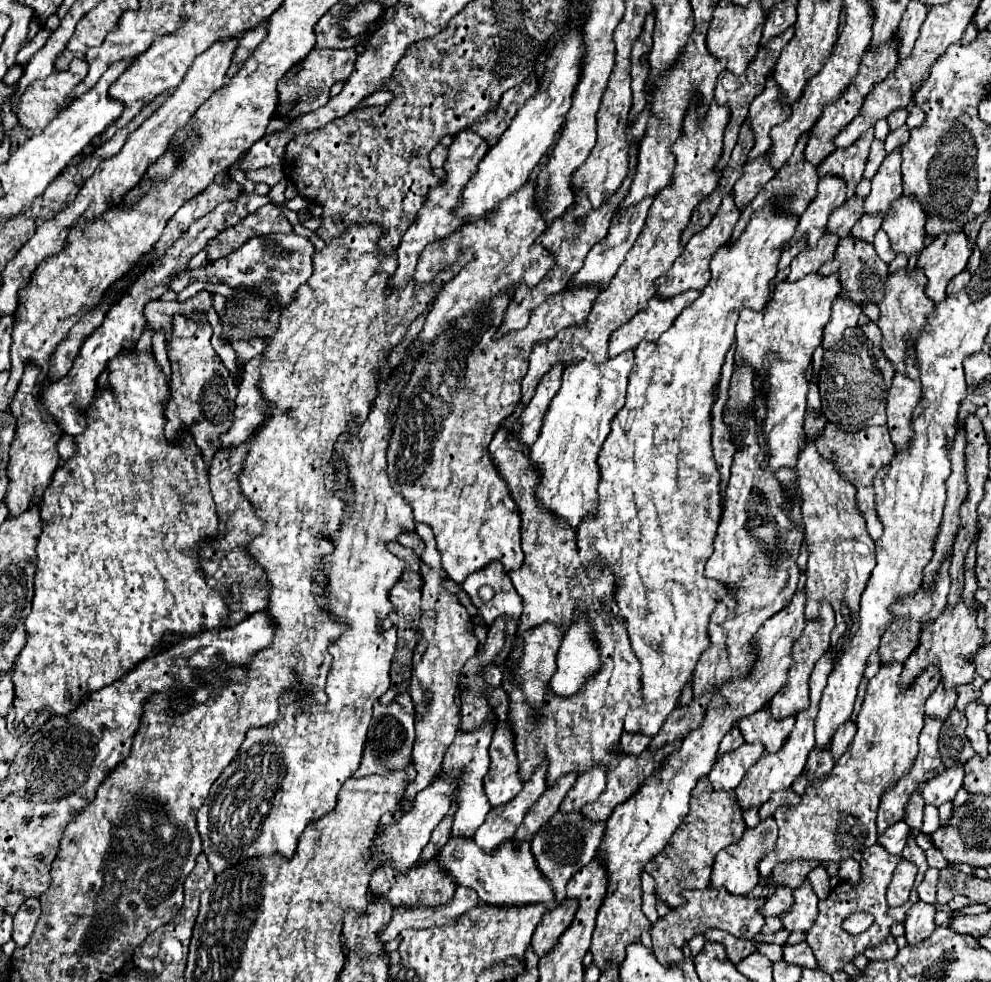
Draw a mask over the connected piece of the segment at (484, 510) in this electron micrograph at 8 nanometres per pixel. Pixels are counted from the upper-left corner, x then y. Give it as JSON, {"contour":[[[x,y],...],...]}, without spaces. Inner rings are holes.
{"contour":[[[597,284],[565,288],[537,306],[523,330],[513,330],[501,338],[495,338],[503,322],[503,314],[515,294],[513,290],[505,290],[493,296],[493,300],[489,300],[477,312],[469,312],[465,318],[451,322],[447,332],[439,336],[433,346],[427,346],[415,362],[395,412],[395,424],[387,448],[387,476],[391,486],[401,492],[407,504],[413,508],[415,522],[431,526],[437,538],[437,550],[441,552],[441,566],[455,584],[463,584],[469,574],[485,568],[493,560],[499,560],[505,572],[517,570],[523,564],[525,554],[521,550],[519,534],[521,518],[517,516],[517,506],[509,496],[507,484],[501,480],[493,468],[493,462],[489,460],[487,448],[503,420],[511,416],[513,408],[521,400],[521,380],[527,374],[531,348],[539,342],[551,340],[559,330],[571,324],[583,324],[599,292],[601,288]]]}

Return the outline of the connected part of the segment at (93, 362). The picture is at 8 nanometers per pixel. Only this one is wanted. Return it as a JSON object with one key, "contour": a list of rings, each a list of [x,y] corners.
{"contour":[[[241,192],[233,204],[231,202],[223,202],[219,204],[217,208],[213,208],[207,216],[203,216],[201,220],[195,220],[187,232],[181,236],[181,240],[177,240],[171,248],[167,248],[165,256],[161,256],[153,266],[149,266],[137,280],[135,284],[131,286],[131,290],[117,302],[111,306],[111,310],[105,314],[105,320],[99,328],[93,330],[93,334],[85,340],[85,344],[81,346],[81,352],[77,354],[77,360],[73,362],[73,368],[71,372],[63,378],[63,380],[57,380],[55,384],[49,384],[45,386],[43,394],[41,394],[41,404],[39,408],[47,410],[49,416],[57,422],[57,426],[61,428],[63,434],[69,434],[69,436],[77,436],[85,430],[85,408],[91,404],[93,400],[93,394],[95,394],[95,388],[97,388],[97,378],[99,374],[103,372],[105,364],[117,356],[121,352],[121,348],[125,346],[133,346],[143,328],[145,328],[145,316],[143,316],[143,306],[151,300],[157,300],[163,292],[167,292],[165,284],[169,284],[169,280],[173,276],[177,276],[177,272],[185,270],[187,268],[187,262],[191,260],[191,256],[195,256],[197,252],[201,252],[207,242],[217,236],[219,232],[223,232],[225,228],[231,228],[235,226],[237,222],[241,222],[247,214],[255,212],[257,208],[265,206],[271,202],[268,196],[260,196],[257,192]]]}

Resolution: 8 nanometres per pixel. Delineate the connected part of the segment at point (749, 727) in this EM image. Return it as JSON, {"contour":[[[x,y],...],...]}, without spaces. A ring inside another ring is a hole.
{"contour":[[[763,708],[739,722],[739,728],[745,736],[745,742],[761,740],[767,748],[767,752],[777,752],[781,744],[785,742],[785,736],[793,730],[795,716],[783,718],[783,720],[773,720],[769,708]]]}

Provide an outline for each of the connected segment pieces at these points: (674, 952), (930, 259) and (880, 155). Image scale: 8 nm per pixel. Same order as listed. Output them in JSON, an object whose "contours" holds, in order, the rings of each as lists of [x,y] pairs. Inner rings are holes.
{"contours":[[[[707,886],[703,890],[685,890],[685,892],[681,892],[681,896],[685,898],[685,904],[671,908],[669,914],[659,918],[651,928],[653,952],[661,964],[681,960],[681,948],[677,948],[677,946],[683,946],[695,934],[703,934],[709,928],[725,930],[735,938],[753,940],[761,932],[761,926],[765,924],[761,912],[759,912],[761,900],[751,900],[747,896],[733,896],[725,888]]],[[[965,232],[939,234],[933,244],[929,244],[921,256],[917,266],[925,272],[929,284],[925,294],[939,302],[945,298],[945,288],[953,276],[957,276],[965,266],[973,252],[973,244],[967,240]]],[[[873,140],[871,152],[869,152],[869,160],[867,160],[867,166],[865,166],[865,174],[863,174],[867,180],[871,180],[875,176],[875,172],[879,170],[879,166],[881,166],[885,156],[887,156],[887,152],[885,152],[883,142],[881,140]]]]}

